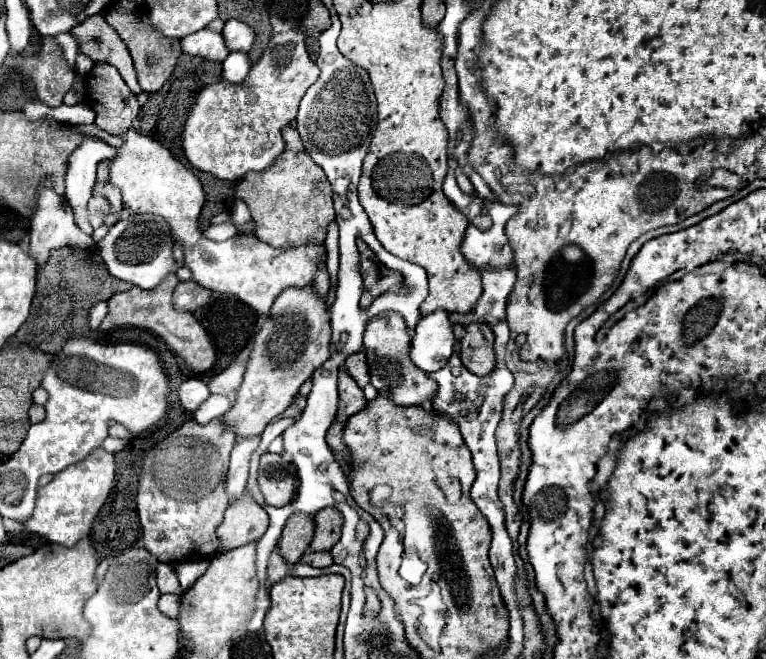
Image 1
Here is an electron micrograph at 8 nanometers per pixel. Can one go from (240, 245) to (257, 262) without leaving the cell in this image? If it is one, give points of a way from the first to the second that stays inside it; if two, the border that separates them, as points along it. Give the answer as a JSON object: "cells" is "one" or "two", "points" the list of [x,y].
{"cells":"one","points":[[251,255]]}

